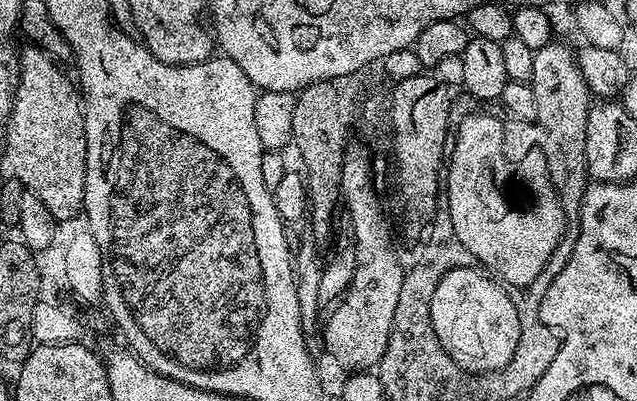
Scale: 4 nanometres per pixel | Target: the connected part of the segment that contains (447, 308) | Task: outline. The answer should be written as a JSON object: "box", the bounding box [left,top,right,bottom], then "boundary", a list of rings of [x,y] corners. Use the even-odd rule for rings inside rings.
{"box":[430,267,520,374],"boundary":[[[458,267],[457,270],[447,271],[437,284],[436,293],[430,303],[430,318],[433,319],[434,332],[442,348],[463,369],[476,374],[498,372],[507,367],[520,342],[520,320],[514,297],[508,295],[505,292],[507,290],[490,275],[479,271],[481,270],[476,267]]]}

